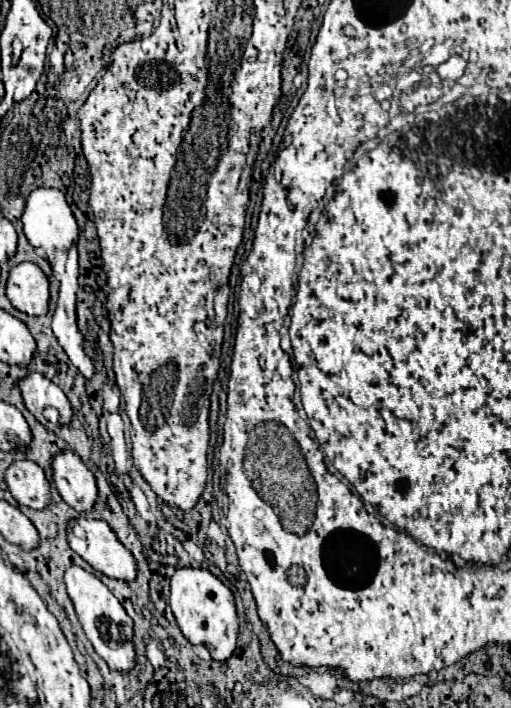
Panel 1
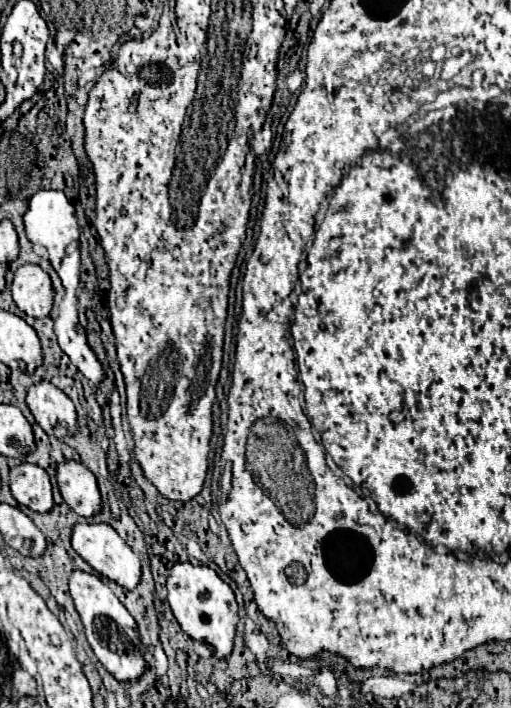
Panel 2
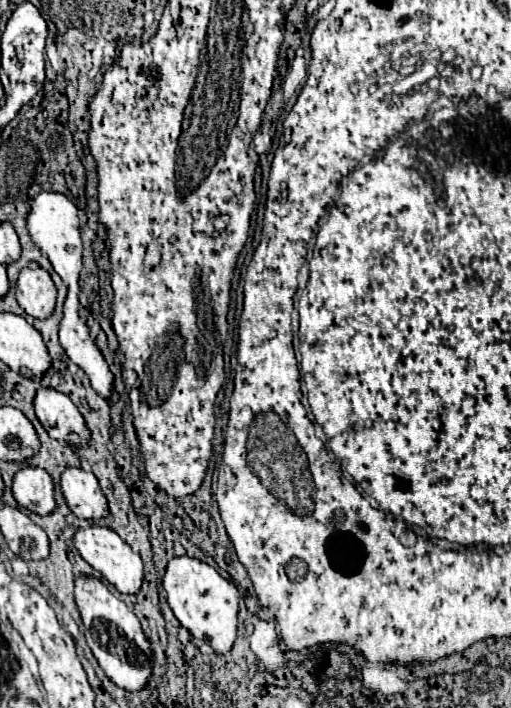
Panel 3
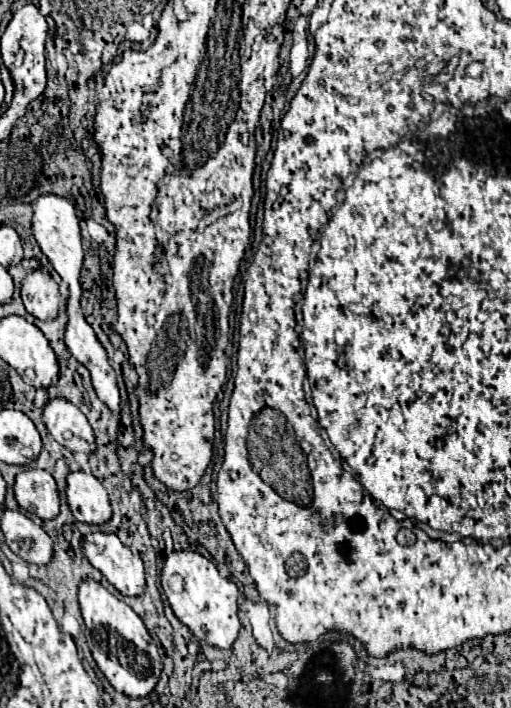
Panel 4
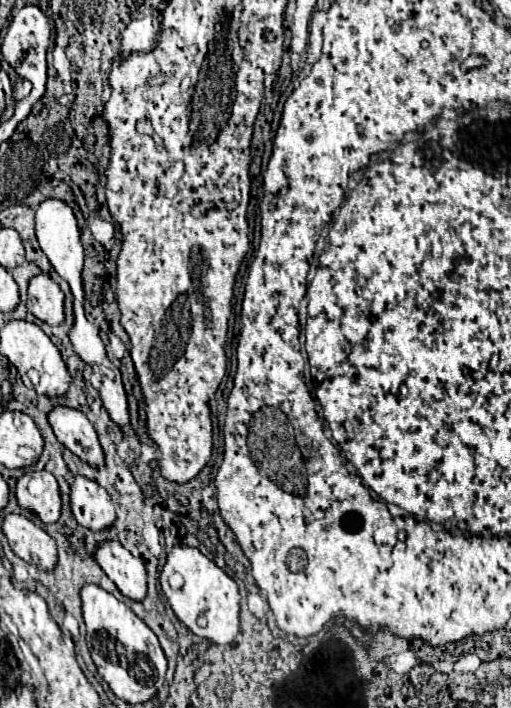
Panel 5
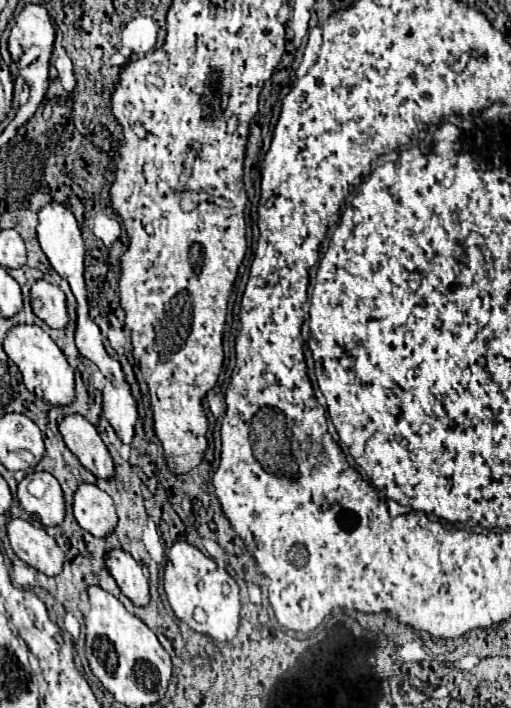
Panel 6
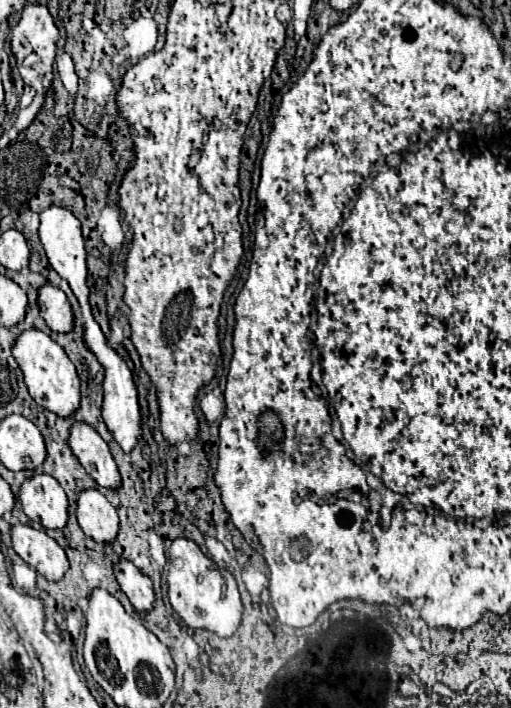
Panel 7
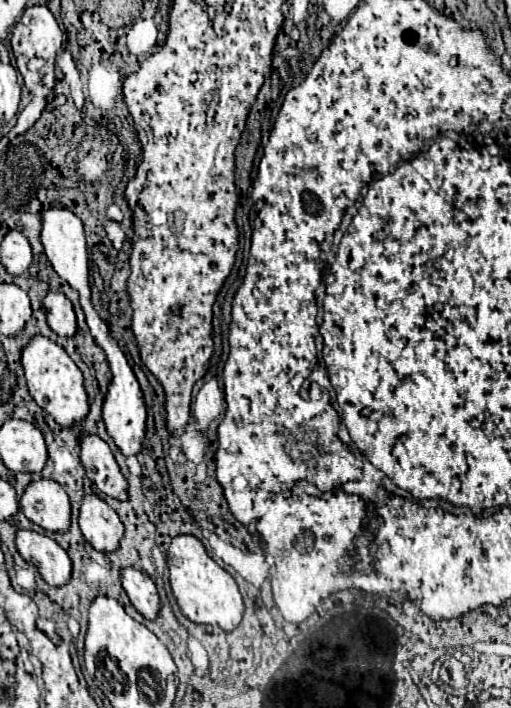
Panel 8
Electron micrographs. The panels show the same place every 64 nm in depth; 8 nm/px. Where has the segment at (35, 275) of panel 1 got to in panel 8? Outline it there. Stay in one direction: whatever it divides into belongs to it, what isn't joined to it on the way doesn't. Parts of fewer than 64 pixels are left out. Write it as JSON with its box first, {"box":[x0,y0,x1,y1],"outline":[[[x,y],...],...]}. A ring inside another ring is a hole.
{"box":[44,292,78,338],"outline":[[[48,292],[48,296],[44,298],[44,308],[46,308],[48,324],[54,334],[70,338],[78,332],[72,302],[62,292]]]}

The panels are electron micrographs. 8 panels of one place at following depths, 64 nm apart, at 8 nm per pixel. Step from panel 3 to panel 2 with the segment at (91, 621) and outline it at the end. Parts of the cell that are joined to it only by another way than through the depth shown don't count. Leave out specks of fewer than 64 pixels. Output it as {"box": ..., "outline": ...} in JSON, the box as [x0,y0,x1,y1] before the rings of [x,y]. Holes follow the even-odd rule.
{"box":[70,570,146,682],"outline":[[[74,570],[70,574],[70,594],[74,598],[76,610],[86,630],[86,638],[98,658],[98,662],[118,680],[118,682],[136,682],[146,670],[146,660],[142,656],[140,632],[134,616],[124,608],[116,594],[94,574]]]}

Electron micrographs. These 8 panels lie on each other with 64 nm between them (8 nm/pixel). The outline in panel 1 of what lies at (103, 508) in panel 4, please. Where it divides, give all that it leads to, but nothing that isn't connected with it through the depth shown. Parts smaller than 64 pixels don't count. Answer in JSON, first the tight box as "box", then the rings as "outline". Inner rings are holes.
{"box":[52,452,98,512],"outline":[[[58,452],[52,462],[54,484],[62,496],[62,500],[72,506],[76,512],[92,510],[98,488],[96,478],[88,470],[88,466],[74,452]]]}

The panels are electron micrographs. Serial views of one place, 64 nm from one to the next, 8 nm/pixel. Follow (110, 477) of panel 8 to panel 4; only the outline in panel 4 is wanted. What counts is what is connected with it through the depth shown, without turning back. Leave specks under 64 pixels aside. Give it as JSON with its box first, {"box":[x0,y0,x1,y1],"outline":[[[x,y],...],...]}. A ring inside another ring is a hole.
{"box":[42,398,96,454],"outline":[[[62,398],[48,400],[42,416],[54,440],[60,442],[64,448],[72,452],[84,452],[84,454],[96,452],[92,426],[74,404]]]}

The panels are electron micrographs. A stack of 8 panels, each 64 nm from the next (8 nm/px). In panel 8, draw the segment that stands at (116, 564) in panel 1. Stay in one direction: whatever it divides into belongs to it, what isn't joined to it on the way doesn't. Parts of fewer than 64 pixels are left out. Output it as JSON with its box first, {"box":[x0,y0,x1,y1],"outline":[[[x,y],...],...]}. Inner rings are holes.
{"box":[122,568,160,620],"outline":[[[136,568],[122,570],[122,586],[132,602],[132,606],[146,618],[154,620],[160,614],[160,596],[156,584]]]}

